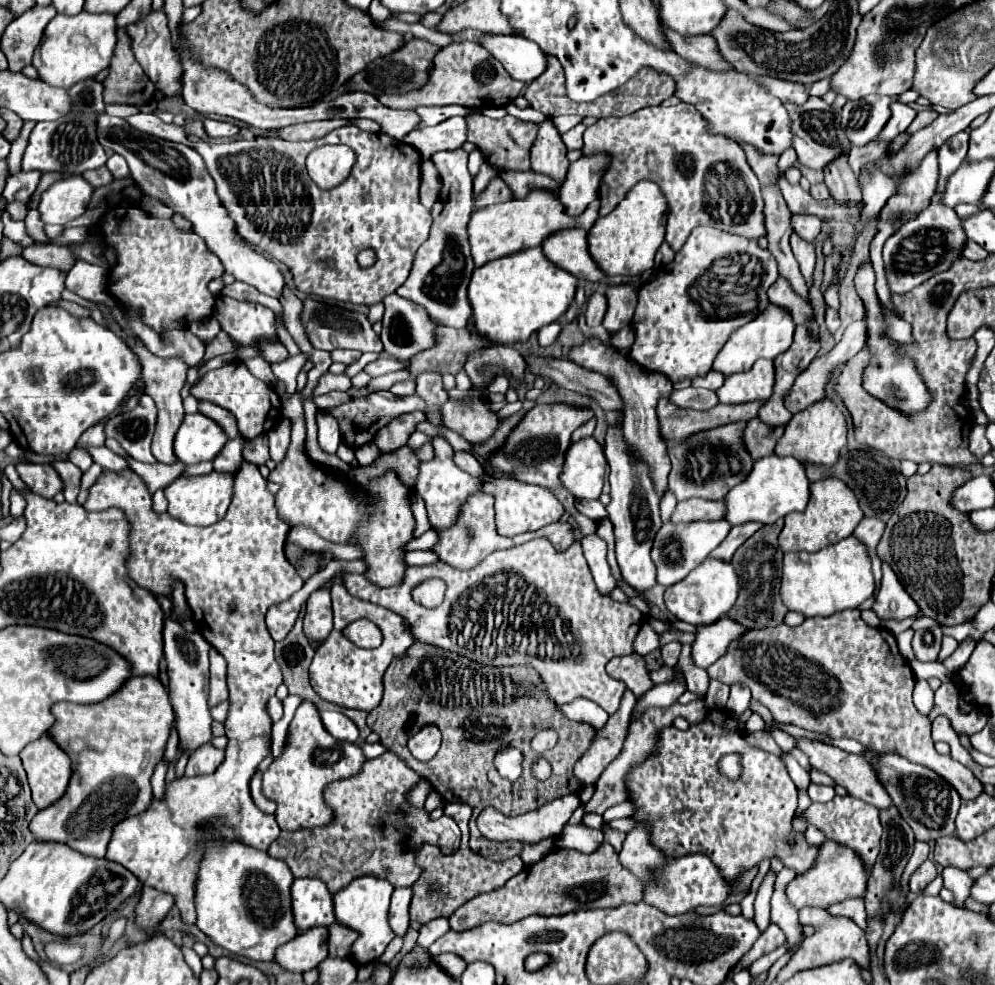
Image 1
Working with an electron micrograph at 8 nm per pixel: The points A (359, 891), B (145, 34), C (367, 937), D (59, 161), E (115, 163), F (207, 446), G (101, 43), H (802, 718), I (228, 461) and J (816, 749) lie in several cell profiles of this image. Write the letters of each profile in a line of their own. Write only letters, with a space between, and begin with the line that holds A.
A C
B
D
E
F
G
H
I
J

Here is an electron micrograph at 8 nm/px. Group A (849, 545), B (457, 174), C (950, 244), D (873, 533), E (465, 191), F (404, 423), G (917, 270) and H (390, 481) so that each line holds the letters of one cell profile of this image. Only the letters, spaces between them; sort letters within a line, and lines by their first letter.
A
B E
C G
D
F
H

